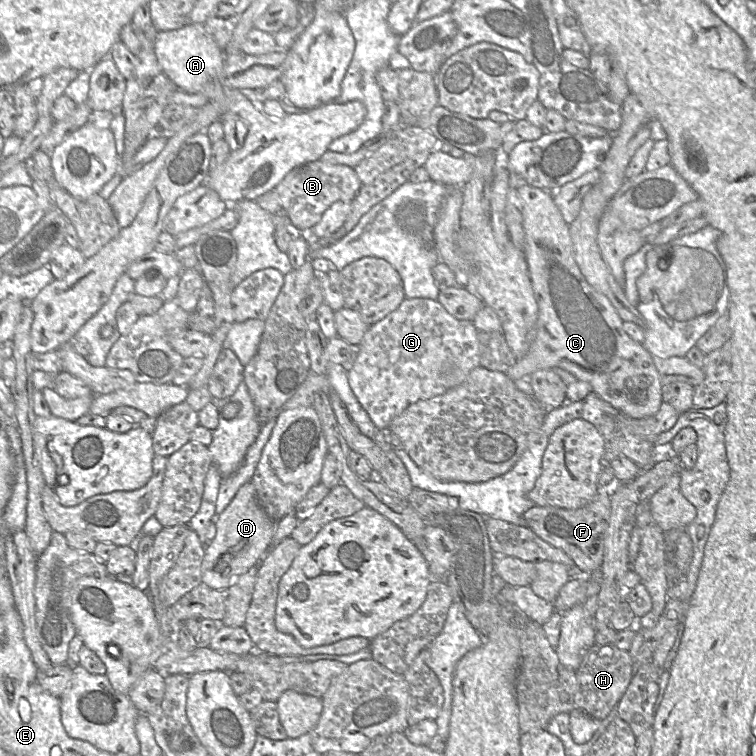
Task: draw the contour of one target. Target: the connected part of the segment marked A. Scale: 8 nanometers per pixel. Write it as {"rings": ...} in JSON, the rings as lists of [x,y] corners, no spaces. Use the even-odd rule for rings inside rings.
{"rings":[[[187,23],[176,30],[158,31],[154,39],[154,51],[161,65],[162,73],[176,85],[177,90],[202,94],[208,98],[209,102],[218,104],[224,113],[232,112],[239,115],[247,125],[247,135],[243,146],[231,152],[220,166],[214,170],[209,170],[203,182],[230,205],[240,200],[255,201],[260,195],[274,190],[287,173],[306,163],[319,160],[334,139],[354,131],[366,116],[365,105],[354,100],[343,104],[326,103],[301,113],[285,114],[282,119],[269,118],[261,111],[256,99],[254,99],[258,92],[243,92],[236,88],[227,87],[222,83],[224,51],[205,30],[204,24],[201,23]]]}

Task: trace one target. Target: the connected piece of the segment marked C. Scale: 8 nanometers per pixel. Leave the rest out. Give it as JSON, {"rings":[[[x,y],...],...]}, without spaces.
{"rings":[[[516,183],[515,189],[522,203],[525,232],[523,254],[538,305],[538,318],[529,350],[505,374],[515,381],[528,378],[536,370],[559,367],[571,373],[577,380],[588,382],[594,393],[620,413],[634,419],[653,416],[660,409],[663,400],[662,385],[652,355],[623,330],[624,321],[609,299],[592,287],[581,273],[574,258],[569,224],[555,205],[552,194],[524,183]]]}

